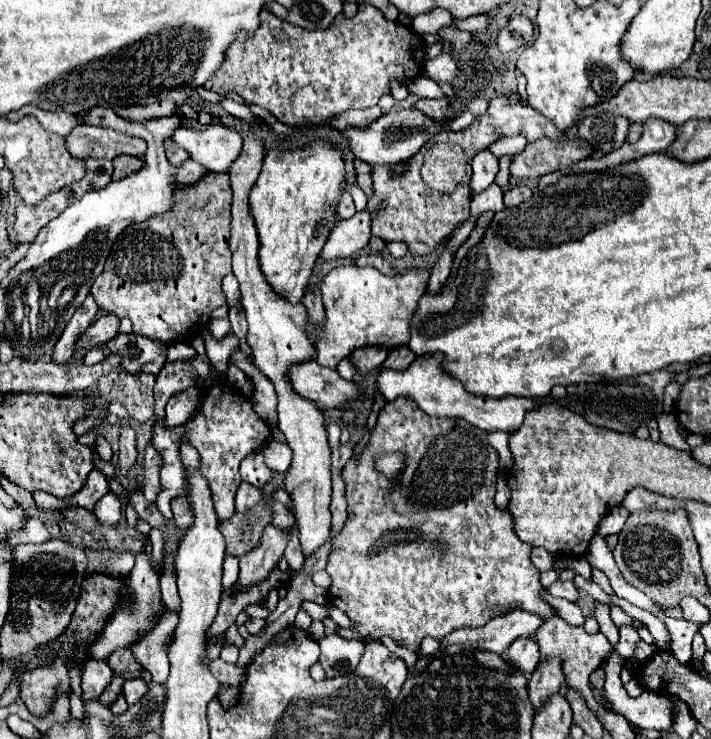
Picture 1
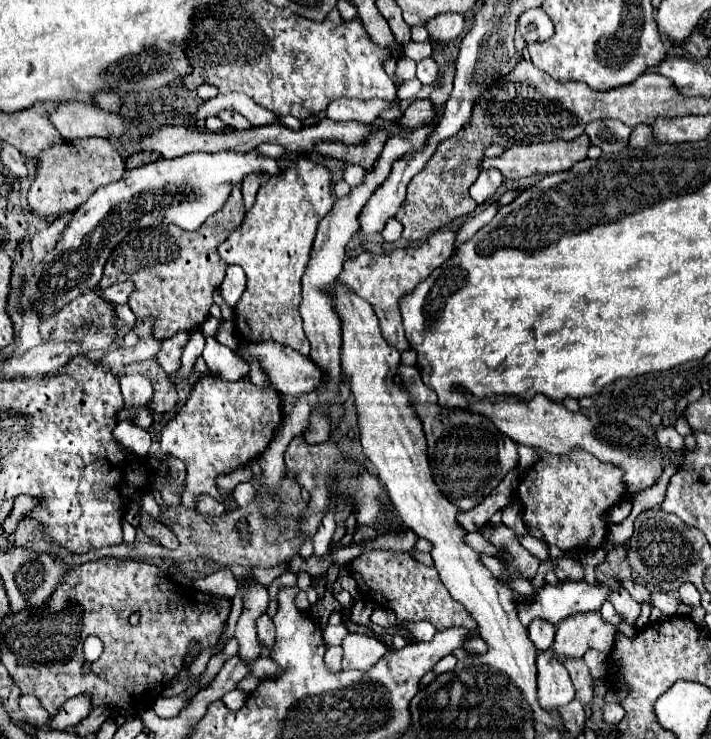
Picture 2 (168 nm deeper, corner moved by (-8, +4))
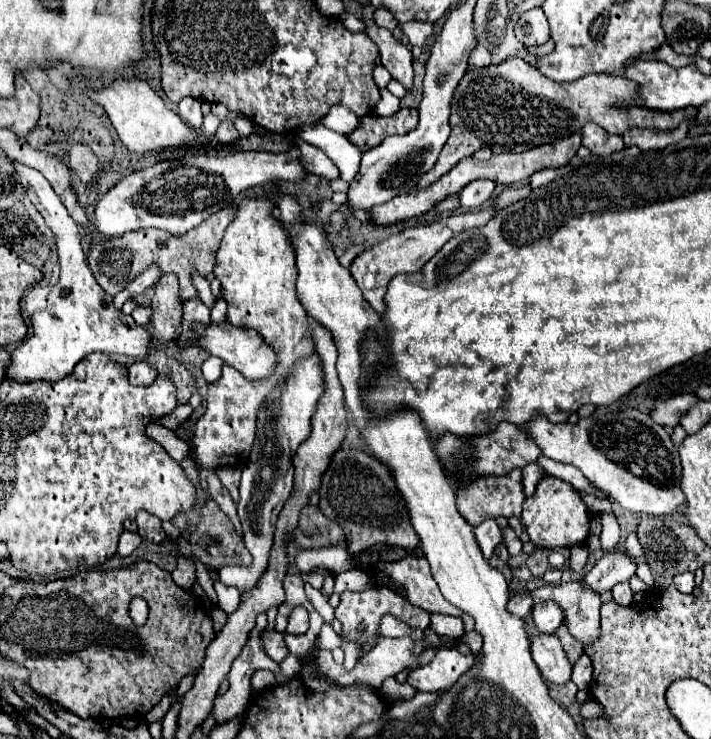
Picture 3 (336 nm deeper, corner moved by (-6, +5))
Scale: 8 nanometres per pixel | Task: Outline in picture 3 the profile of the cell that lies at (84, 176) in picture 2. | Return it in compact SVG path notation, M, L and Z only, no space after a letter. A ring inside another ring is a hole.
M72 145L68 149L68 159L66 163L70 165L70 169L80 177L80 181L90 181L92 175L96 175L98 171L98 159L96 155L86 147L86 145Z

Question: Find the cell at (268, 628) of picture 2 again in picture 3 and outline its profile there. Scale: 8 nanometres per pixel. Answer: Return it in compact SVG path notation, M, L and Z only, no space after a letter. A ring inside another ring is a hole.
M266 631L264 633L264 651L276 663L282 663L282 659L286 659L286 655L290 655L290 651L288 651L282 635L278 635L278 631Z

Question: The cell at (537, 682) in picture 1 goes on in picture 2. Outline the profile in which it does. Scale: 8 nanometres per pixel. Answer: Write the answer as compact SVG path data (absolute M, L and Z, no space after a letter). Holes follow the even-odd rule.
M600 612L572 616L564 620L564 624L558 624L552 652L560 662L566 658L580 658L586 648L596 648L604 654L610 654L614 648L614 634L619 631L629 638L634 638L638 632L625 622L616 626L604 622Z

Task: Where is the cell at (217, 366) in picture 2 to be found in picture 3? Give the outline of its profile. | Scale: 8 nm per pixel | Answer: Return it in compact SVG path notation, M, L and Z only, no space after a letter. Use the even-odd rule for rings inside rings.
M208 357L202 365L202 373L204 373L204 379L208 383L216 383L220 377L222 377L222 359L218 357Z

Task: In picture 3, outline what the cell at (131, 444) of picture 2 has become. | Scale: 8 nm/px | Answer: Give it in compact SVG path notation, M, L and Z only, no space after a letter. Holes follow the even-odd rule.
M152 423L152 425L148 425L146 435L148 435L150 439L158 441L158 443L168 451L168 455L170 455L172 459L176 459L178 463L190 455L188 443L186 443L184 439L180 439L180 437L178 437L172 429L168 429L168 427L154 425L154 423Z

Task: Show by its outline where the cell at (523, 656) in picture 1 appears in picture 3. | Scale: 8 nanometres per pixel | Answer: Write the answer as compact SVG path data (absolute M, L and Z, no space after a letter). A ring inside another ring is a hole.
M540 601L532 609L534 625L540 633L556 633L564 621L564 611L554 601Z

